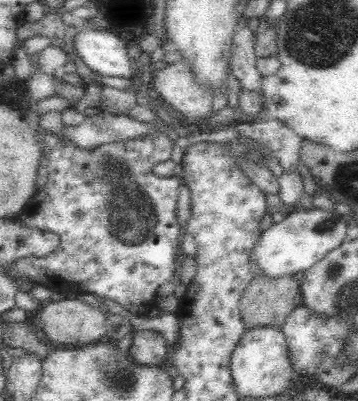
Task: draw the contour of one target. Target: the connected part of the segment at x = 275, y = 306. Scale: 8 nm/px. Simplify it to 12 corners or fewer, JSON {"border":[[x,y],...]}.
{"border":[[257,275],[239,303],[244,329],[283,331],[300,303],[293,276]]}

